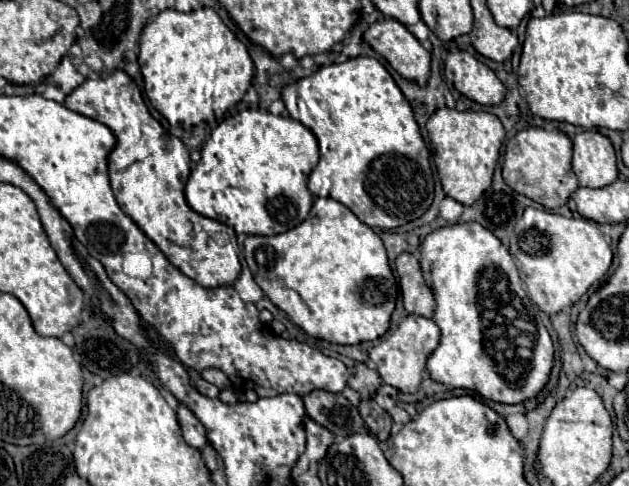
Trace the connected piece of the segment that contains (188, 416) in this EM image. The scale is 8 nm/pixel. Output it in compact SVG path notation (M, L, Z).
M179 405L177 407L177 417L179 417L179 425L183 429L183 439L191 445L201 449L207 443L205 437L205 427L203 423L193 415L193 411L187 405Z

